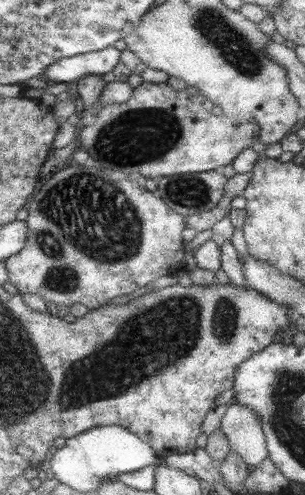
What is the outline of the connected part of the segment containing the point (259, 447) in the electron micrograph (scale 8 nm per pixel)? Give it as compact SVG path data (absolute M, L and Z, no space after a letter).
M233 403L226 408L219 424L231 452L236 453L246 466L258 466L268 453L264 435L256 415L245 406Z

